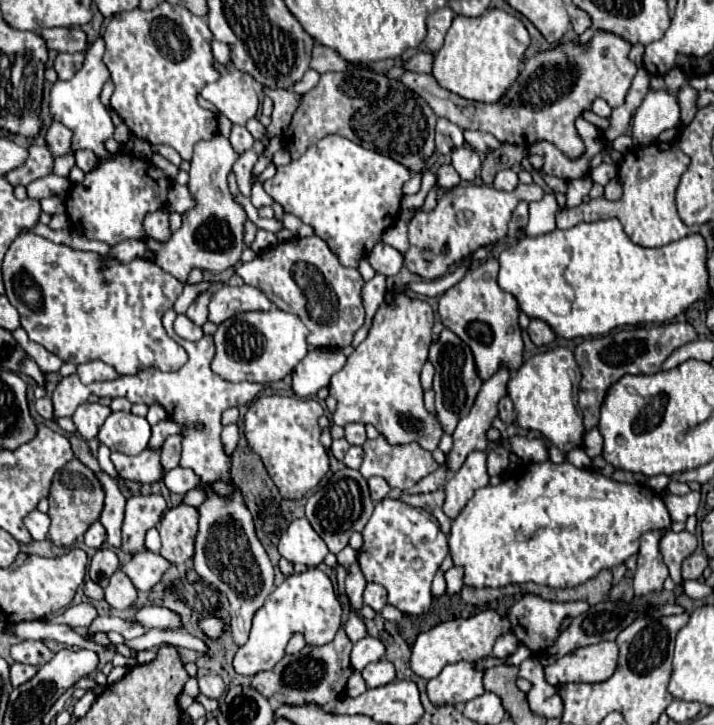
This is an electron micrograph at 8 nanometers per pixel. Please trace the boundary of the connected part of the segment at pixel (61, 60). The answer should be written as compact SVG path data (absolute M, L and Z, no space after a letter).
M63 52L63 54L57 54L57 58L53 62L53 68L55 68L59 80L69 80L81 68L83 58L85 58L83 52L75 52L75 54Z

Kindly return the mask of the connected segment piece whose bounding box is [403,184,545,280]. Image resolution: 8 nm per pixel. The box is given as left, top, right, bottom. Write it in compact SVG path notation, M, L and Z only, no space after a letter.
M459 184L451 188L449 192L443 194L443 198L431 212L415 210L413 218L409 220L407 224L409 250L403 256L407 270L425 280L445 276L449 272L449 266L473 254L477 248L505 240L507 224L521 200L535 202L541 200L543 196L545 192L537 184L519 184L513 192L501 192L491 186L475 186L475 184Z

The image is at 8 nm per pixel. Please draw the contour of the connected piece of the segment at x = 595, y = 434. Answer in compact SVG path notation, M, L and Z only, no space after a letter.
M591 428L585 436L585 452L589 456L599 456L603 450L603 440L601 440L601 434L597 428Z

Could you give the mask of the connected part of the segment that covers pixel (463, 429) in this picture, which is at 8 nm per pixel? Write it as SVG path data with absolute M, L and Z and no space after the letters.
M501 366L501 370L493 378L483 382L471 412L459 420L453 432L453 448L449 450L445 464L447 472L457 472L469 452L487 450L485 434L491 428L491 420L497 416L497 402L507 394L507 380L509 368Z

